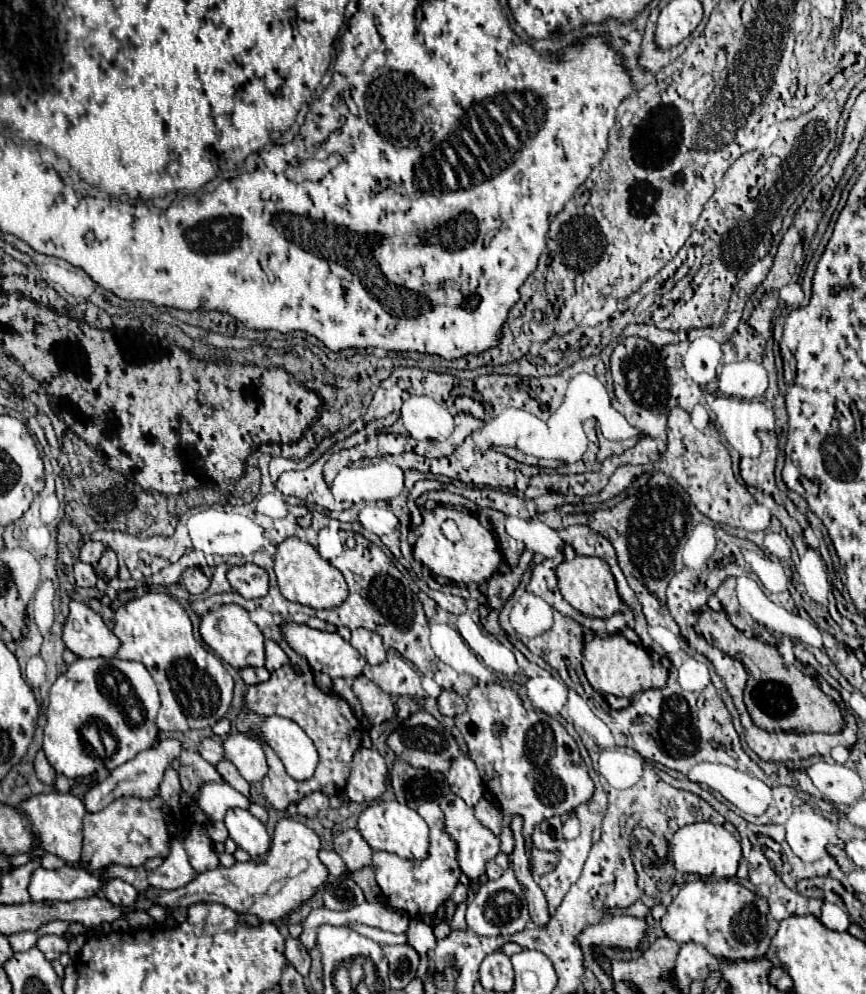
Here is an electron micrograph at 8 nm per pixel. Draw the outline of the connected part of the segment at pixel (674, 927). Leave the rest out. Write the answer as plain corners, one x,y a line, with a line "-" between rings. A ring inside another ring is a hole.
735,880
687,882
661,918
663,932
679,942
703,944
711,954
739,960
763,956
775,936
779,922
769,914
769,904
763,896
753,894

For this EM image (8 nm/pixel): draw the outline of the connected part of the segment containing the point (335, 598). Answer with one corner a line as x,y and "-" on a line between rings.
287,538
285,542
277,544
275,574
277,574
279,590
287,600
305,604
313,610
335,608
343,604
343,600
347,598
347,584
343,574
335,566
331,566
325,558
321,558
311,544
299,538

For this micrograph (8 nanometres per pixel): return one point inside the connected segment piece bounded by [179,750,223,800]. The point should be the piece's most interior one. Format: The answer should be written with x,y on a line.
195,772

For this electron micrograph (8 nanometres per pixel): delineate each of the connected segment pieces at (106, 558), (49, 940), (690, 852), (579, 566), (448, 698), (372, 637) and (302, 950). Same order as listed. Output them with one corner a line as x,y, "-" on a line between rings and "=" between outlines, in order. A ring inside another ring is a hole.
107,548
107,550
103,552
103,556
101,556
95,572
97,572
97,576
103,578
105,582
109,582
111,578
117,576
117,556
115,556
115,552
113,552
111,548
=
41,936
37,948
47,956
47,960
57,960
69,948
69,940
65,936
=
697,822
687,824
673,834
669,842
669,856
679,872
713,878
733,878
741,860
741,846
737,838
731,836
723,826
711,822
=
575,556
573,560
567,560
557,568
557,580
559,580
559,590
561,590
563,598
585,616
609,618
621,606
621,598
617,594
615,578
613,578
613,574
609,570
609,564
605,560
601,560
601,558
=
443,690
441,696
437,698
437,702
439,702
439,712
443,716
451,716
451,718
463,714
465,708
467,708
465,700
457,692
453,692
453,690
=
357,628
351,632
351,646
367,660
367,664
381,664
385,660
385,646
381,642
381,636
375,632
369,632
365,628
=
287,936
287,938
285,938
285,958
287,958
287,962
289,962
301,976
307,978
311,958
309,958
307,948
299,942
299,938
293,938
293,936

